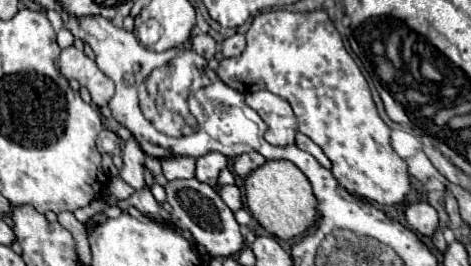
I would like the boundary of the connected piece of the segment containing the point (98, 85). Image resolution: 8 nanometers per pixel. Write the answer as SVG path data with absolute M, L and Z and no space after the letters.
M75 47L63 49L59 57L59 69L67 79L77 79L81 85L87 87L97 107L103 107L111 101L113 81L83 51Z

